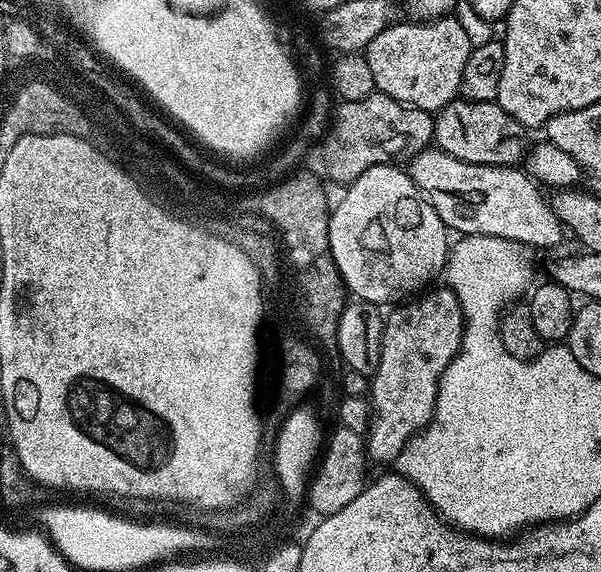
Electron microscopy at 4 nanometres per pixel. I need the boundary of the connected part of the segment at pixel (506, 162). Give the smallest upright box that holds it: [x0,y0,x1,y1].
[434,98,528,166]

